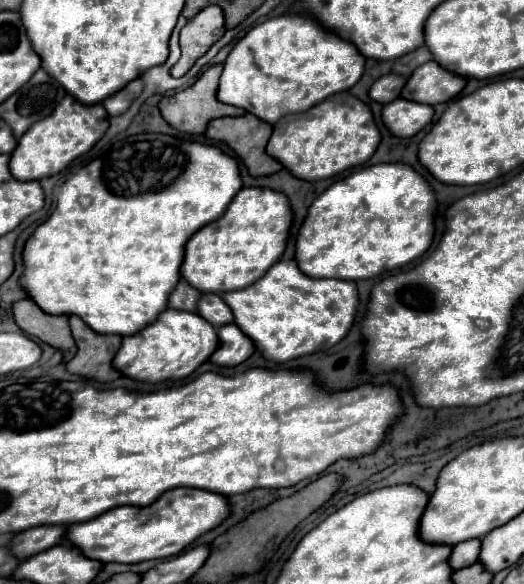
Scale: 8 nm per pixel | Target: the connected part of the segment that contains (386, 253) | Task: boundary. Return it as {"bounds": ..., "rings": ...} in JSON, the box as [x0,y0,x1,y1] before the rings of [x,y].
{"bounds":[296,163,436,279],"rings":[[[380,163],[352,171],[328,187],[308,209],[308,217],[296,239],[296,261],[308,277],[372,279],[380,273],[400,269],[422,257],[434,239],[436,193],[428,181],[408,163]]]}

